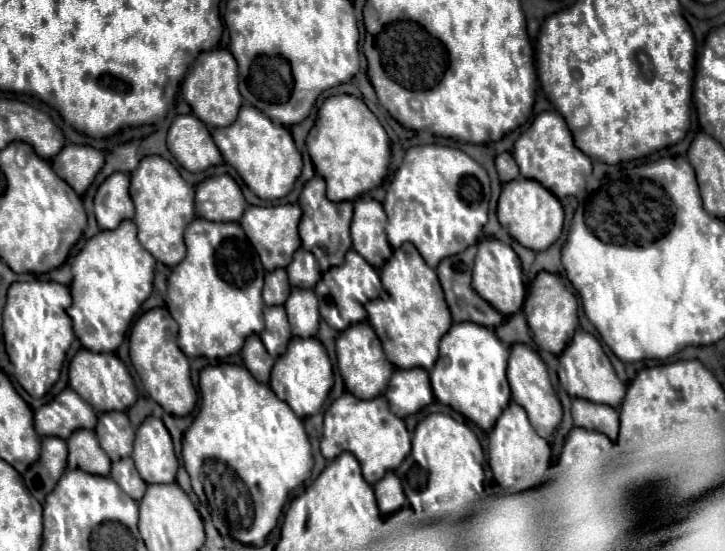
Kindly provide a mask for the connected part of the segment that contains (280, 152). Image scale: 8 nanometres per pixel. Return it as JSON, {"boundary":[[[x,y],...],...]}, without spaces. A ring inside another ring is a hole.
{"boundary":[[[242,106],[234,124],[228,128],[214,128],[212,138],[220,148],[224,160],[240,174],[246,186],[262,200],[284,198],[302,172],[302,156],[294,146],[294,140],[282,126],[276,126],[258,108]]]}

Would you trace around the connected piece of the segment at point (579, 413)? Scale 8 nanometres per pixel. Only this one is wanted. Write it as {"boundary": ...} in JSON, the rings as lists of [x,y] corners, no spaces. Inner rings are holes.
{"boundary":[[[576,398],[572,402],[572,418],[574,418],[574,426],[598,430],[606,434],[612,442],[618,436],[618,412],[604,404],[592,404]]]}

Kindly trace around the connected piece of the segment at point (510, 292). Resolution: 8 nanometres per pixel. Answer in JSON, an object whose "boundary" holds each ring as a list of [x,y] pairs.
{"boundary":[[[484,238],[478,242],[478,254],[474,262],[474,290],[480,298],[484,298],[492,308],[496,308],[502,316],[510,316],[522,310],[524,302],[524,280],[518,254],[504,242],[496,238]]]}

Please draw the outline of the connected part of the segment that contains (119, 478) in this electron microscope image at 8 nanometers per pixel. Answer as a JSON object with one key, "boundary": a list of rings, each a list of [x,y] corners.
{"boundary":[[[120,458],[118,462],[112,462],[112,472],[110,478],[134,500],[142,500],[146,492],[146,482],[140,478],[140,474],[134,468],[132,458]]]}

